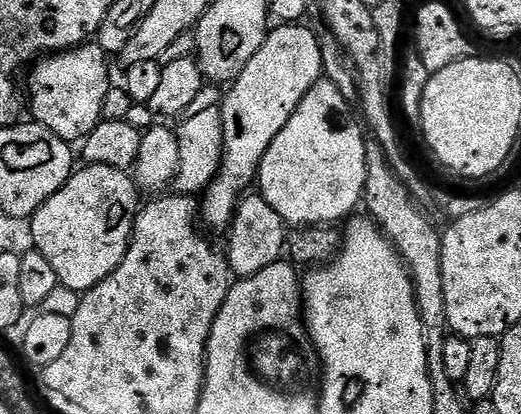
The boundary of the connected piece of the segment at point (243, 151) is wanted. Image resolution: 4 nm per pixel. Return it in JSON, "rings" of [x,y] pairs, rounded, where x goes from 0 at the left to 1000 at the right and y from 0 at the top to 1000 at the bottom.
{"rings":[[[539,56],[518,68],[509,85],[505,114],[489,123],[482,152],[474,152],[474,162],[466,162],[455,193],[438,208],[440,225],[436,215],[420,256],[432,326],[432,379],[424,386],[424,408],[390,459],[390,473],[382,486],[382,514],[392,541],[395,534],[424,558],[438,556],[441,539],[447,536],[447,514],[455,507],[455,493],[476,459],[470,454],[478,444],[484,449],[493,435],[501,386],[512,355],[520,355],[528,326],[536,326],[536,316],[551,307],[551,287],[566,278],[574,249],[582,249],[582,229],[589,229],[589,220],[597,220],[597,210],[605,210],[605,200],[618,193],[616,101],[610,82],[607,77],[601,82],[589,63],[585,56]]]}

